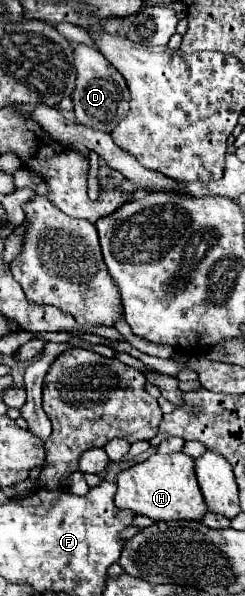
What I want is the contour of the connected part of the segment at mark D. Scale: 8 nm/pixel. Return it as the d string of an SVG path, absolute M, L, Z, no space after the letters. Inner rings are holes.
M85 44L75 46L75 66L77 66L77 84L71 98L75 104L77 122L95 130L103 130L103 126L115 128L119 120L123 120L129 112L129 90L123 76L105 60L103 54Z

